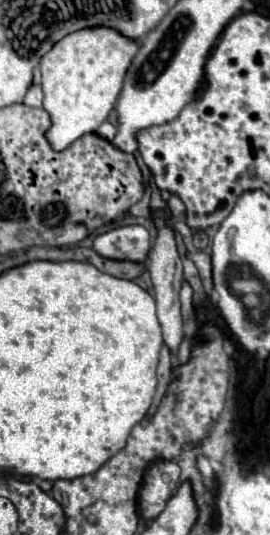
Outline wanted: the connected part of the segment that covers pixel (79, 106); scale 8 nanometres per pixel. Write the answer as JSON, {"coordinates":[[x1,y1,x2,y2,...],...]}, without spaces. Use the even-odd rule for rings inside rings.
{"coordinates":[[81,29,63,37,39,63,43,109,51,117,47,141,51,149,63,151,79,137,95,133,107,119,119,97,123,77,137,53,137,43,115,29]]}

